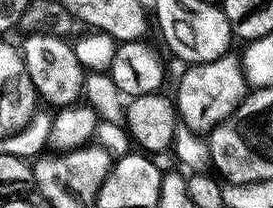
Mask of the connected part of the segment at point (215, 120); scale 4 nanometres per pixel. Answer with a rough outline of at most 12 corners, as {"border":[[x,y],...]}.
{"border":[[236,52],[189,65],[177,85],[177,116],[208,134],[251,86]]}

